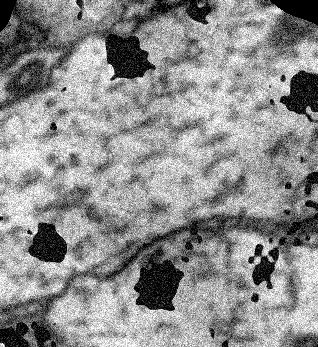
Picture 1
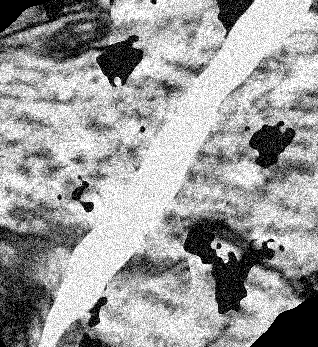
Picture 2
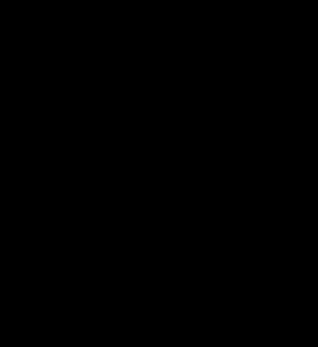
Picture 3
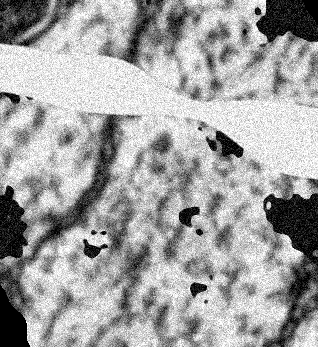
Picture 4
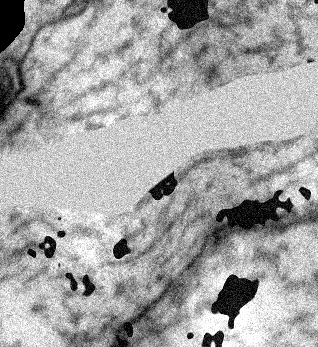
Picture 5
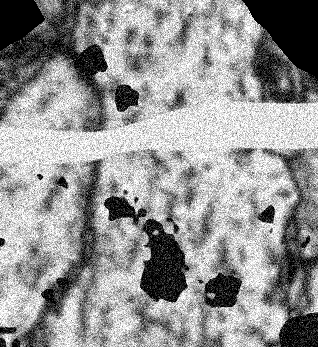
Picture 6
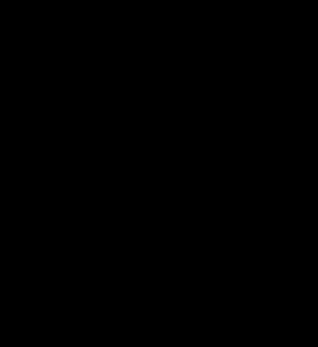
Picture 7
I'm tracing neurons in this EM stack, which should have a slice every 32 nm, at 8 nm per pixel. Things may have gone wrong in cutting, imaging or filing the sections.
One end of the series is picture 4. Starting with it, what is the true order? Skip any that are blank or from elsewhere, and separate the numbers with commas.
4, 2, 6, 5, 1

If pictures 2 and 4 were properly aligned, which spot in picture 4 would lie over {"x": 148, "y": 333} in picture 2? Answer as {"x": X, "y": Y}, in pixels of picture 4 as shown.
{"x": 70, "y": 46}

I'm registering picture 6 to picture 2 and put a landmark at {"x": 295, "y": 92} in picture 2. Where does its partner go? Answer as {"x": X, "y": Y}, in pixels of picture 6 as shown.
{"x": 219, "y": 339}

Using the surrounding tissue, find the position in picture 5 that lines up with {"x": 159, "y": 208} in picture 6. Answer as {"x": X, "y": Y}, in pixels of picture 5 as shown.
{"x": 144, "y": 239}

